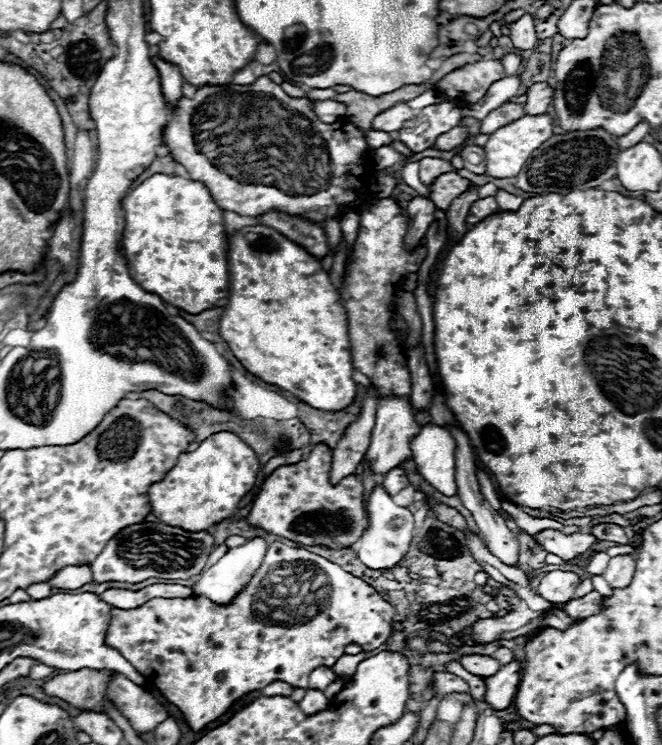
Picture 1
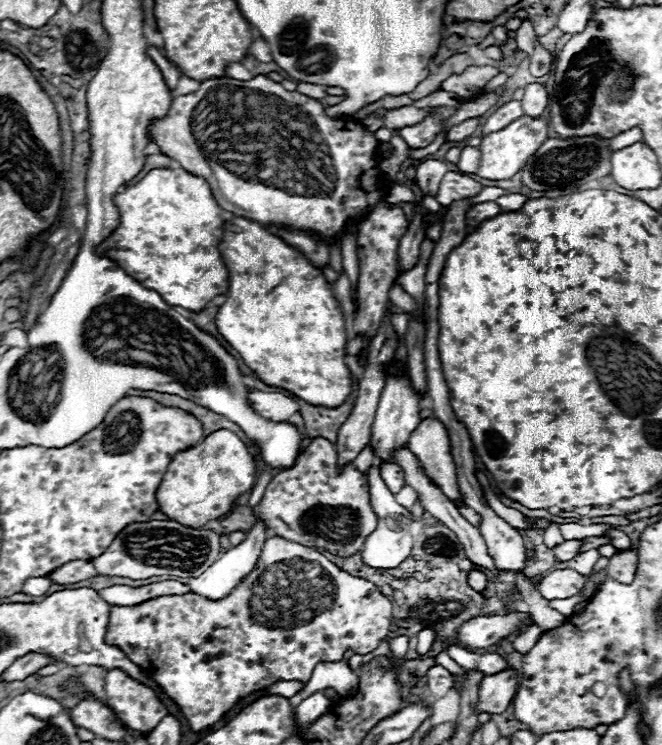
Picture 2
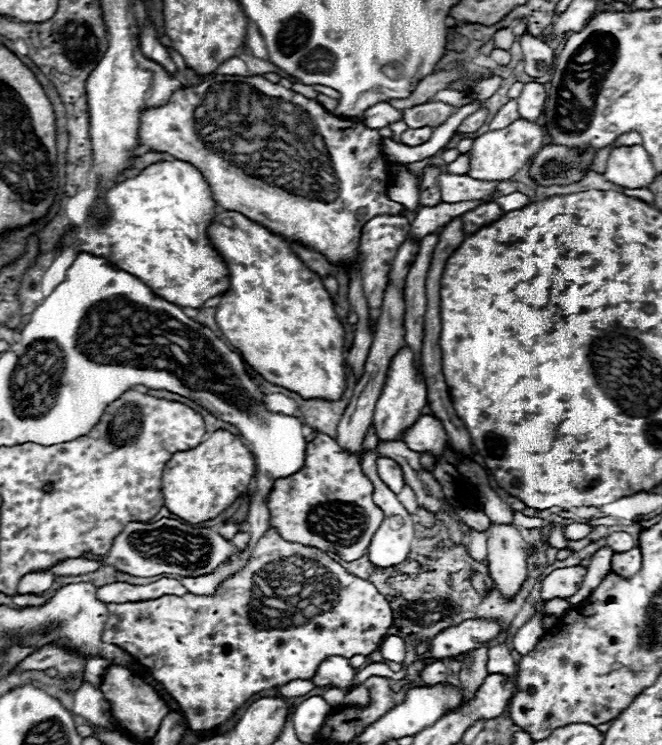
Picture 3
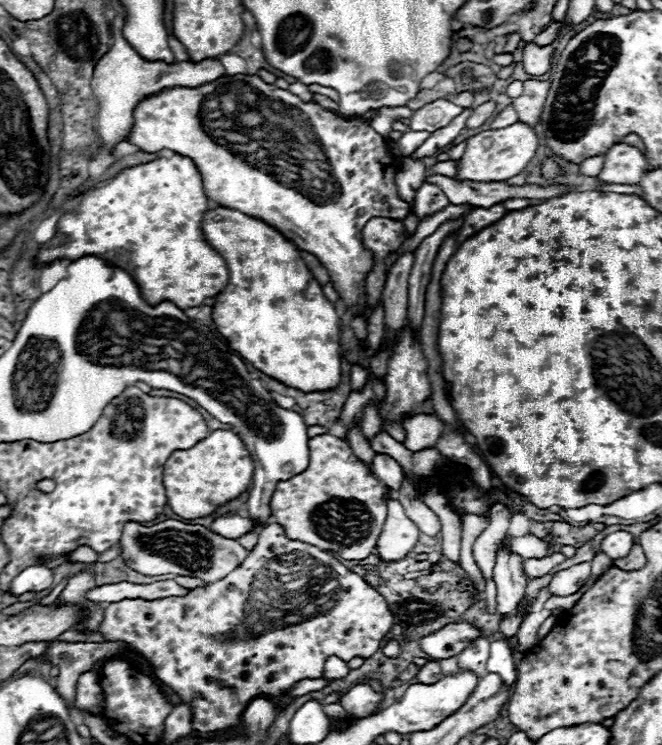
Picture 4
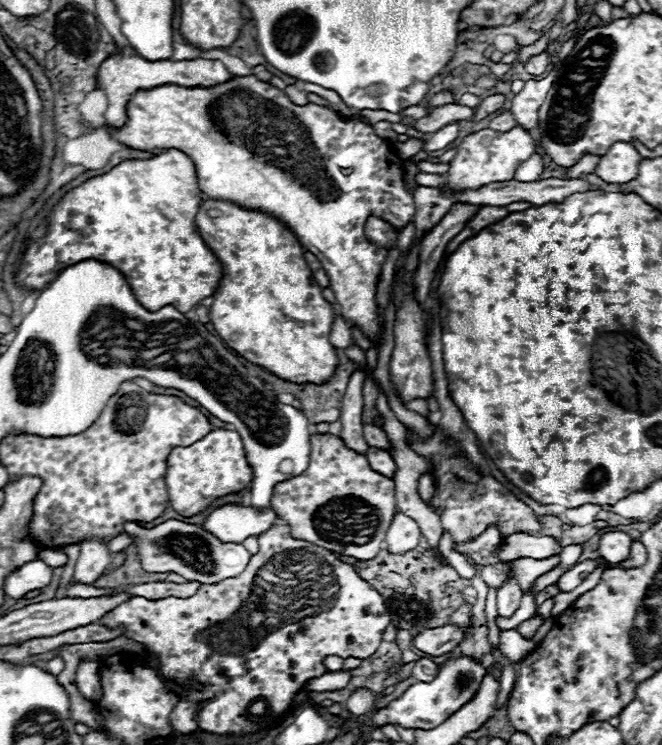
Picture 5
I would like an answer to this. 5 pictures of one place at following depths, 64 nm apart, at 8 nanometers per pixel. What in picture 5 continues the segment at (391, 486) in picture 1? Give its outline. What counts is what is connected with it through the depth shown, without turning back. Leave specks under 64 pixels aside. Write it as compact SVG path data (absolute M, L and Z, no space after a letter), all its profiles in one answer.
M372 446L372 448L368 448L366 458L368 458L368 462L370 462L372 470L376 470L376 472L380 472L380 474L384 474L384 476L388 476L388 478L392 478L392 476L394 476L396 464L394 464L394 460L392 460L392 456L390 456L390 452L388 452L388 450L376 450L376 448Z

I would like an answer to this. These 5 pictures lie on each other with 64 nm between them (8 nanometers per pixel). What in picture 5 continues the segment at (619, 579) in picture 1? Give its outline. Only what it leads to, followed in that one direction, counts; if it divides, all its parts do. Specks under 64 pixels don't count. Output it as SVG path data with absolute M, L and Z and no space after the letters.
M634 540L632 542L632 548L630 548L630 556L620 564L622 568L638 568L646 562L646 548L642 542Z

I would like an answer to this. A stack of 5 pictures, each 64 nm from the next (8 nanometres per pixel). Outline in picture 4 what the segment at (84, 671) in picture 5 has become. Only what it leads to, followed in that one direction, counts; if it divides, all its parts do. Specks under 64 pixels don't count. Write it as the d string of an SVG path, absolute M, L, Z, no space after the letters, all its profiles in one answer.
M88 670L80 674L76 688L76 706L90 710L92 714L102 714L104 710L104 692L98 682L98 674Z

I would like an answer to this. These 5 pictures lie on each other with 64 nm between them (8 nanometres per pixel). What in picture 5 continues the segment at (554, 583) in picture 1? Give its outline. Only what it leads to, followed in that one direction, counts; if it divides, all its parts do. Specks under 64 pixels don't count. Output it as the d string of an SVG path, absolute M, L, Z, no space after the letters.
M582 560L578 562L574 568L570 568L568 572L562 574L562 578L556 582L560 586L562 592L570 592L574 590L588 574L592 574L596 570L596 560Z

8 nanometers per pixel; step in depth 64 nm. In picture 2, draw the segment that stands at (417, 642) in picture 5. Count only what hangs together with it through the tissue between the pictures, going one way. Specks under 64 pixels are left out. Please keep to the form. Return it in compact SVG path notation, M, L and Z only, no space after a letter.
M514 612L506 616L478 616L464 622L456 632L454 642L446 642L446 644L470 648L470 650L488 648L522 626L528 626L526 614L522 612Z

